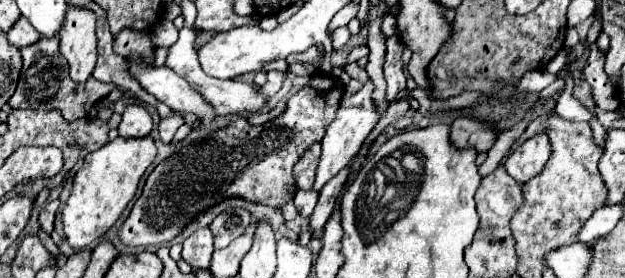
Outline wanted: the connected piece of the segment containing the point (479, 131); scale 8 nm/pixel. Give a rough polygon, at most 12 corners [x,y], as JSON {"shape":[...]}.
{"shape":[[457,118],[449,140],[457,150],[481,154],[493,146],[495,128]]}

